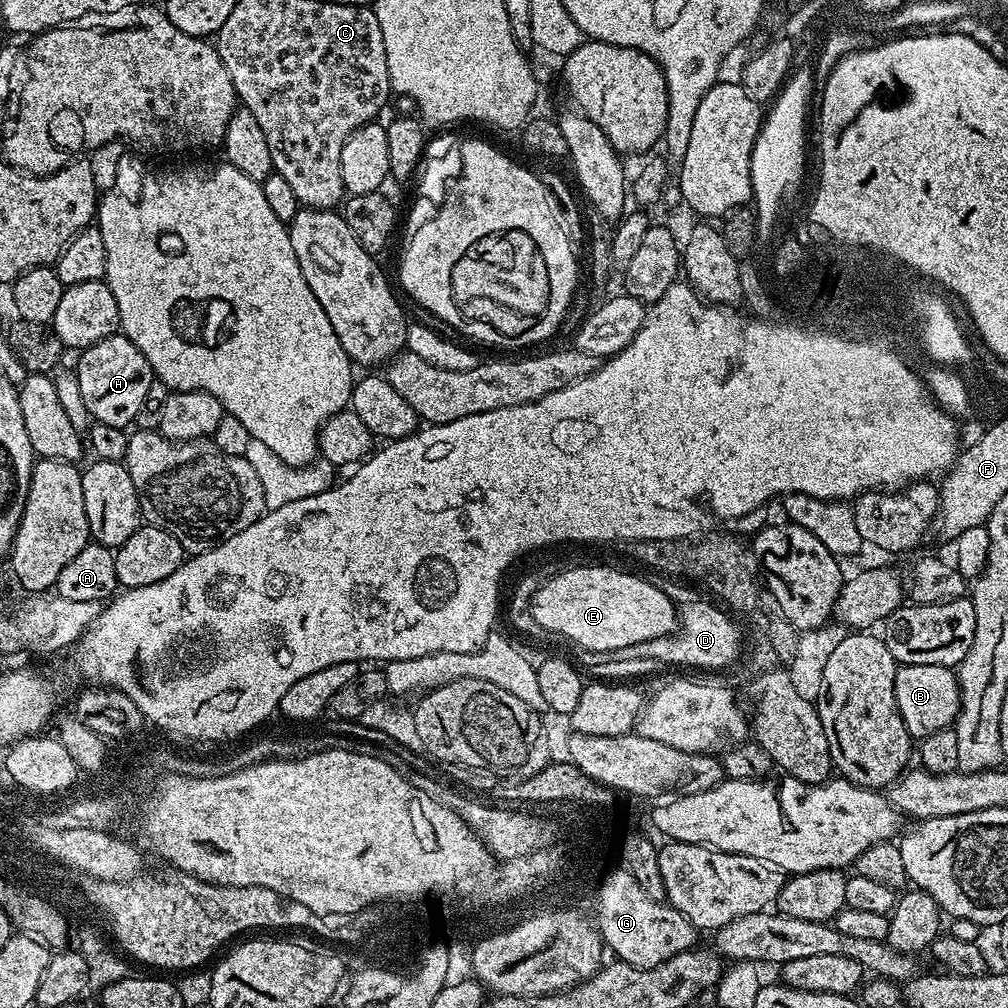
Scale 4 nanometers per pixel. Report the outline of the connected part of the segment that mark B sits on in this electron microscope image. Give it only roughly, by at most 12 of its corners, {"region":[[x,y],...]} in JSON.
{"region":[[902,664],[894,698],[908,735],[955,725],[951,668]]}

